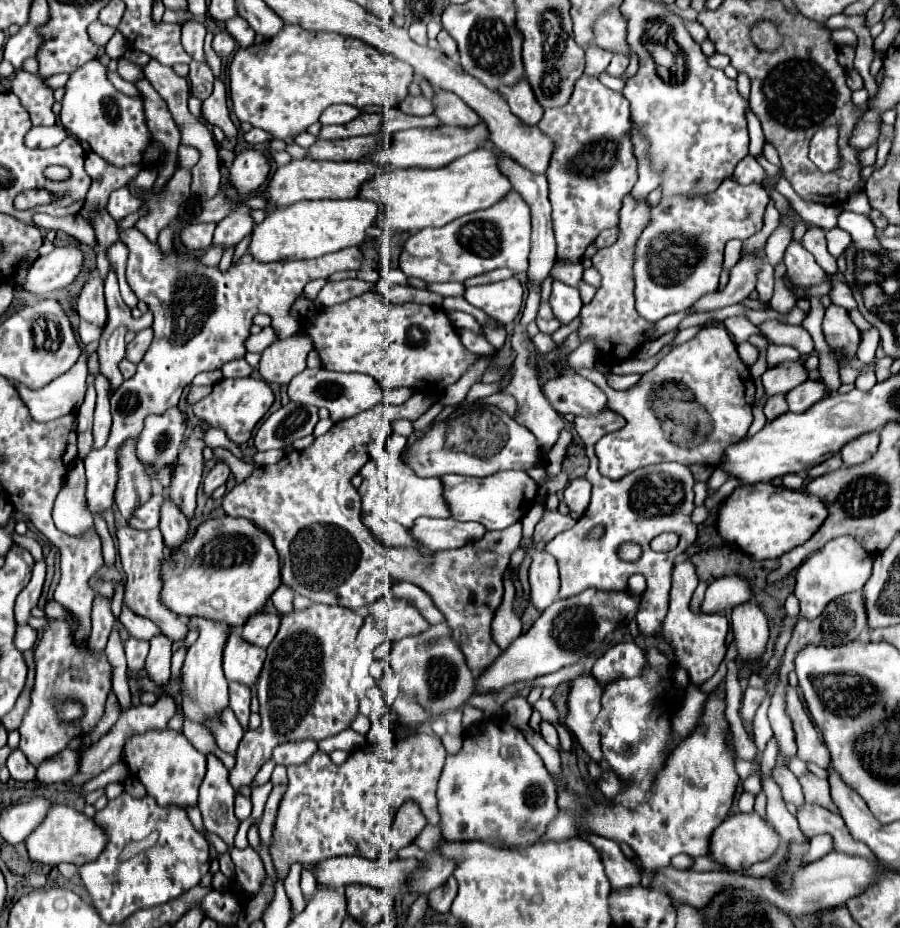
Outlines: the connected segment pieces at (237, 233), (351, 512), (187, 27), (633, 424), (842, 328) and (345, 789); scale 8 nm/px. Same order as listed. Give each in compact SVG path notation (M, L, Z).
M238 206L236 212L218 222L212 246L220 246L222 250L234 248L244 236L252 232L252 226L254 222L250 218L250 210L246 206Z
M416 392L410 400L406 400L400 406L392 404L378 404L370 410L364 410L356 416L350 416L346 420L336 422L324 436L316 438L308 448L304 450L294 450L286 454L280 462L270 464L270 466L258 466L256 472L242 484L234 486L222 500L222 510L226 516L240 516L248 518L258 530L268 534L274 542L274 548L280 556L282 562L282 584L292 588L296 594L306 596L312 602L320 604L330 604L330 606L344 606L344 608L364 608L380 600L384 594L388 594L390 586L394 582L412 582L426 590L434 604L440 608L444 614L450 630L452 630L452 640L460 646L466 664L474 674L480 674L486 670L488 664L494 662L494 658L502 652L490 638L490 622L494 610L502 602L502 574L510 562L510 554L520 546L522 542L522 524L516 522L504 530L498 532L486 532L484 538L470 542L462 548L456 550L442 550L432 556L424 556L412 546L400 546L392 548L386 546L384 542L376 540L376 536L366 528L360 516L360 496L358 490L350 484L352 476L360 472L360 468L368 462L368 452L366 446L370 442L370 434L378 430L384 424L390 424L394 420L406 418L410 422L418 420L432 404L436 398L432 394Z
M193 18L189 19L182 27L181 42L183 48L198 62L204 62L203 45L206 33L206 27Z
M706 326L692 340L676 346L668 356L664 356L658 366L646 374L642 374L640 382L624 392L616 392L606 384L606 378L598 370L580 370L584 378L592 380L598 388L602 388L608 396L610 410L622 414L626 418L626 426L622 430L606 434L596 442L596 456L600 462L600 472L612 480L620 480L622 476L666 460L688 464L706 464L714 466L724 452L724 446L738 442L746 436L752 424L752 406L756 398L756 386L750 376L750 368L740 360L736 352L734 340L724 326Z
M830 304L826 308L824 320L822 320L822 330L834 352L842 352L844 358L852 358L856 354L856 346L860 342L860 332L852 324L846 308Z
M412 734L406 736L404 740L398 740L394 748L386 752L374 752L370 746L356 748L354 752L350 752L348 760L340 766L336 766L330 760L330 756L320 750L308 762L298 766L288 766L288 790L280 800L272 844L270 844L270 856L276 870L276 878L284 880L294 862L308 866L324 858L350 856L350 854L376 860L380 856L380 844L384 840L382 828L392 824L396 810L406 800L414 800L420 804L424 816L428 818L428 824L438 824L440 814L438 814L436 786L444 760L446 760L446 750L440 738L428 734Z

